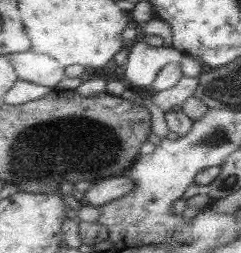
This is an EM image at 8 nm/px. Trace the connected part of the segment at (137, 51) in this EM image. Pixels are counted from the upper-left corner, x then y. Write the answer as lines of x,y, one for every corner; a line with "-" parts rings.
138,29
137,41
127,54
127,62
122,65
123,78
137,89
140,86
147,86
155,78
157,72
167,63
180,63
183,54
176,52
174,49
157,47
153,48
145,44
145,33

